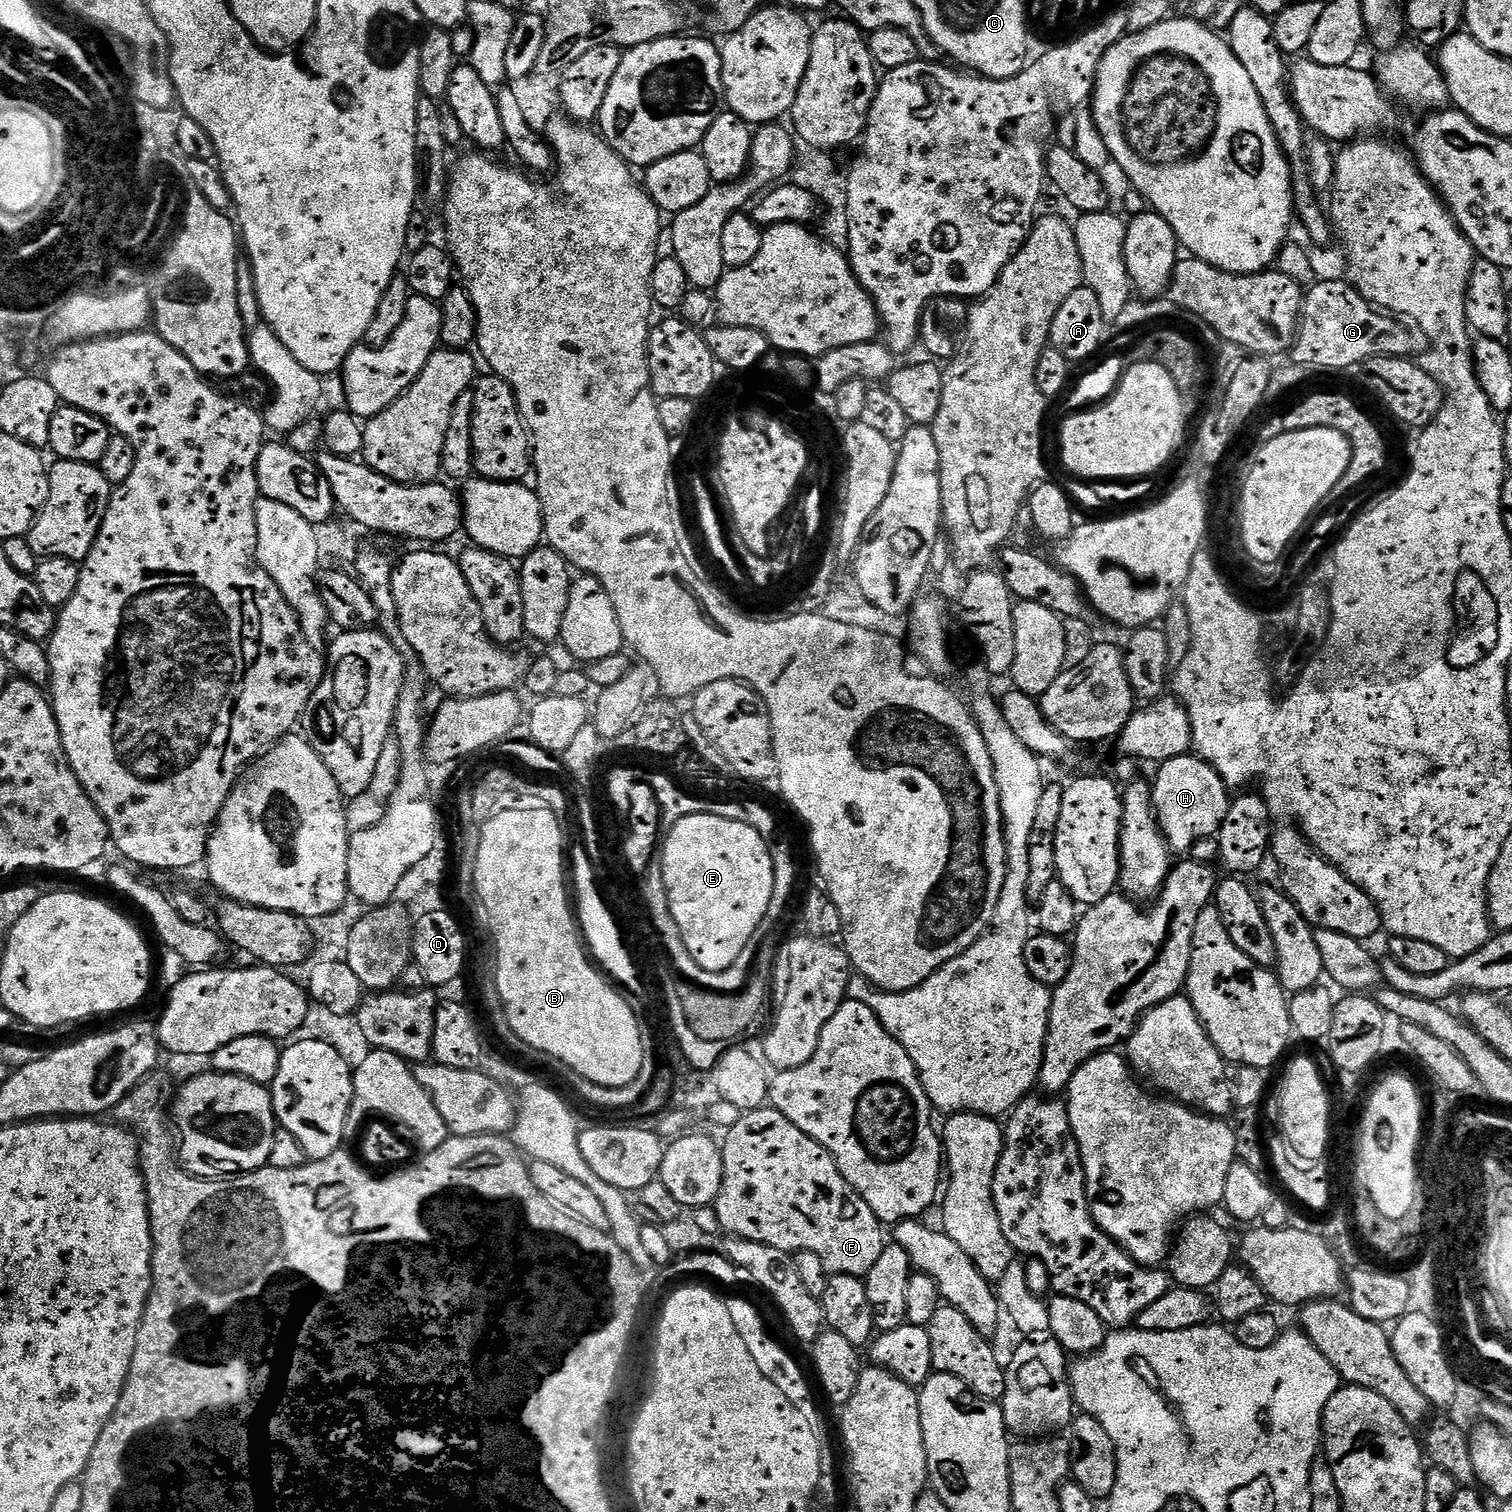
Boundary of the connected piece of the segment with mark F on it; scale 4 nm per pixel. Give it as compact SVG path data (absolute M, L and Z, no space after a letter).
M771 1106L756 1108L741 1115L733 1128L723 1133L722 1139L722 1186L714 1205L715 1223L725 1228L728 1236L762 1242L789 1254L809 1252L822 1258L829 1274L867 1276L874 1262L878 1262L886 1243L885 1225L866 1206L859 1194L846 1182L838 1170L834 1158L814 1138L802 1134L790 1118Z

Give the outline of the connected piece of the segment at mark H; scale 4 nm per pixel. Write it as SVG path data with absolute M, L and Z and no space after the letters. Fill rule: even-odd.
M1195 754L1170 758L1159 765L1155 772L1156 780L1151 781L1151 786L1157 825L1167 838L1168 847L1173 853L1191 853L1195 844L1211 840L1219 833L1228 813L1230 789L1218 770L1214 770L1214 766Z

